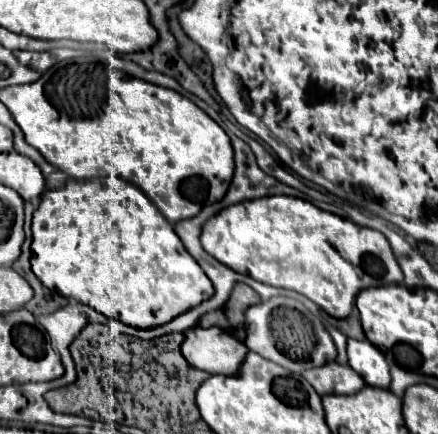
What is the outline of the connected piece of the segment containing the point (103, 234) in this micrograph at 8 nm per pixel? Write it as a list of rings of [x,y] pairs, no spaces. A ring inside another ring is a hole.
[[[118,176],[68,180],[64,188],[46,190],[34,212],[32,232],[32,272],[46,288],[58,290],[66,298],[76,298],[78,302],[128,326],[162,326],[214,294],[208,276],[186,252],[172,224],[158,212],[142,190]]]

